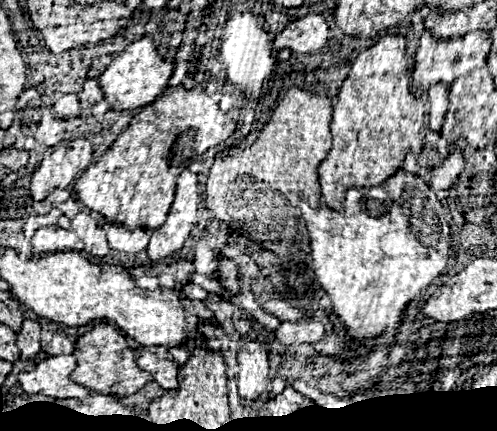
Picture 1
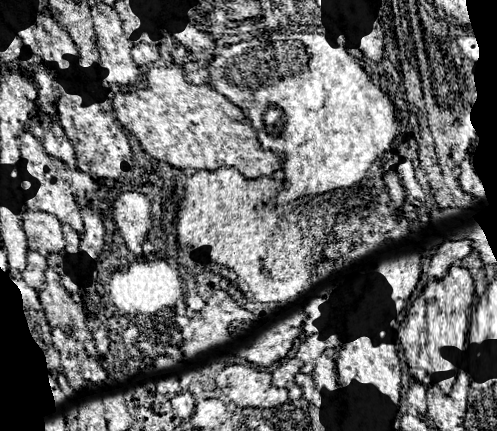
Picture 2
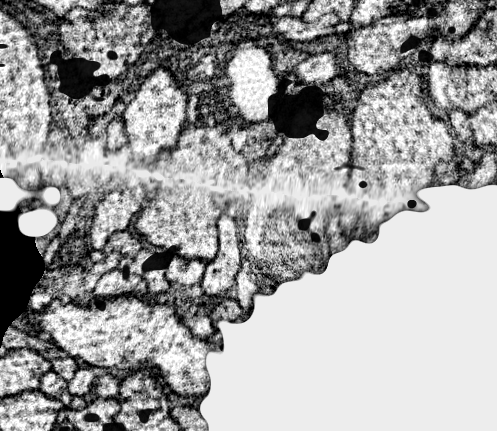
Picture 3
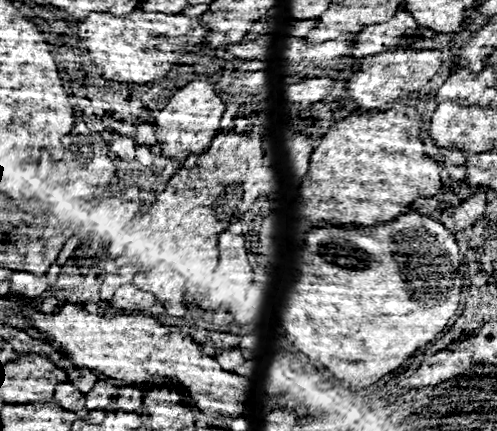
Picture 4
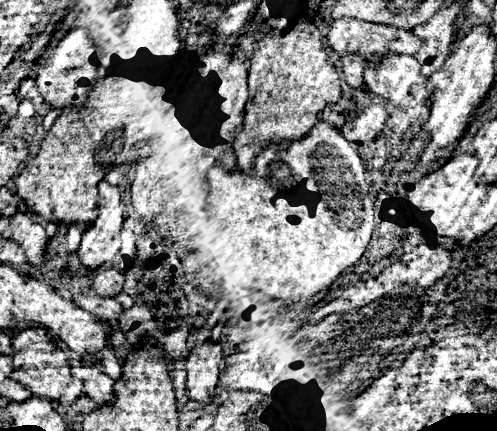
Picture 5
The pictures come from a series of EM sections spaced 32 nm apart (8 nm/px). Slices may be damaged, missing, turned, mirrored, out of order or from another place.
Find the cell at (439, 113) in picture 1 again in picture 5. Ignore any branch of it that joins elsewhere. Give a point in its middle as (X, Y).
(352, 67)

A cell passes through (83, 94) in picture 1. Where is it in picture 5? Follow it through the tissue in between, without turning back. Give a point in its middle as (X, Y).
(28, 89)

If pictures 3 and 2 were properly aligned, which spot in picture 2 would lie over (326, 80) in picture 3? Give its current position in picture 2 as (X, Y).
(143, 202)

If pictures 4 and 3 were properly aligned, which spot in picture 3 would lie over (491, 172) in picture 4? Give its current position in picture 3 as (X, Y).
(495, 125)

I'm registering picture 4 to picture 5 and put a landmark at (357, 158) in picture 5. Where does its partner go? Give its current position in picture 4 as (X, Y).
(452, 239)

